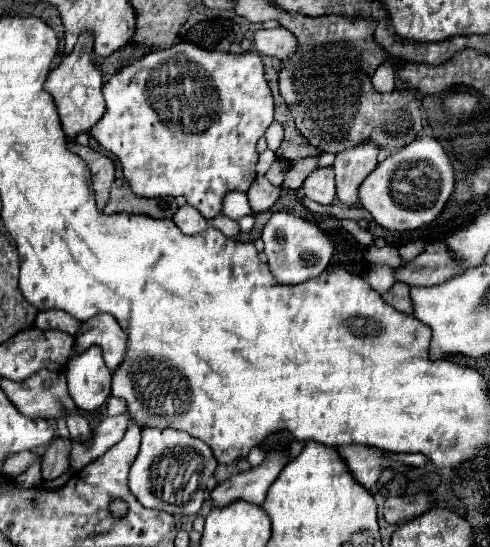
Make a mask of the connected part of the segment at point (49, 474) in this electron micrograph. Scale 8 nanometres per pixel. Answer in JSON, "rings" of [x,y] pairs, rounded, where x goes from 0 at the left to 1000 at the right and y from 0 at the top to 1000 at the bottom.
{"rings":[[[110,803],[86,832],[86,876],[106,879],[139,861],[143,803]]]}

